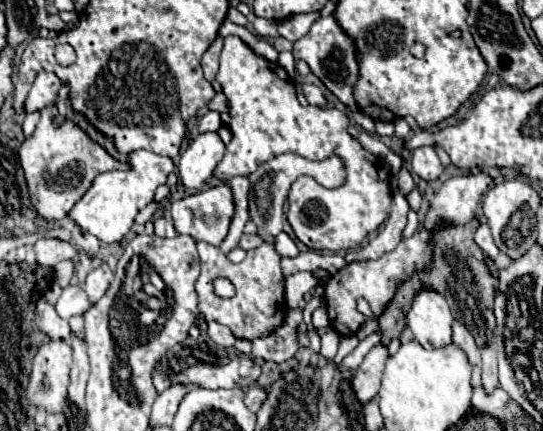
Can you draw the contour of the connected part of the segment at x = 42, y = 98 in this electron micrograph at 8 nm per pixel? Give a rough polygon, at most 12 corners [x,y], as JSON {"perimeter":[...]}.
{"perimeter":[[40,70],[24,102],[26,112],[58,98],[60,78]]}

